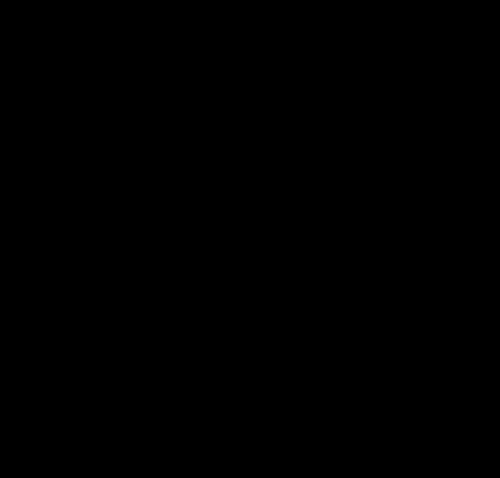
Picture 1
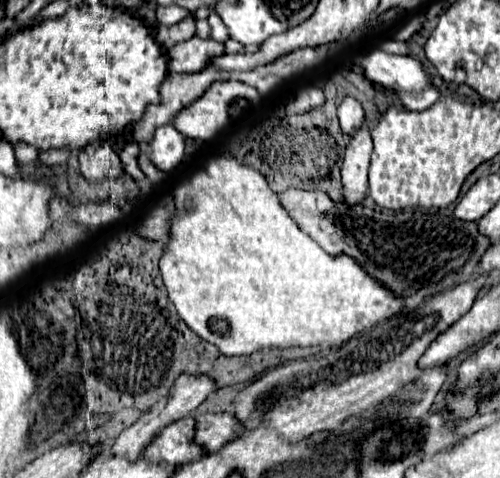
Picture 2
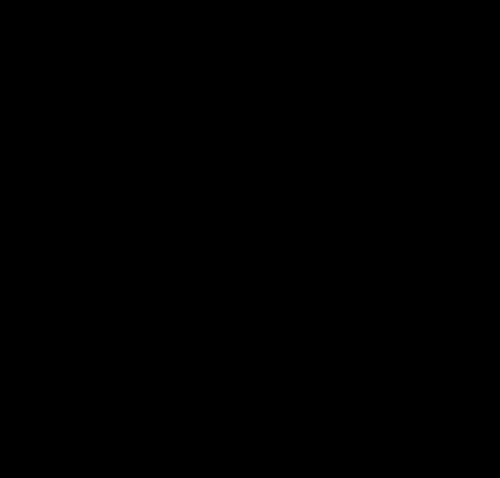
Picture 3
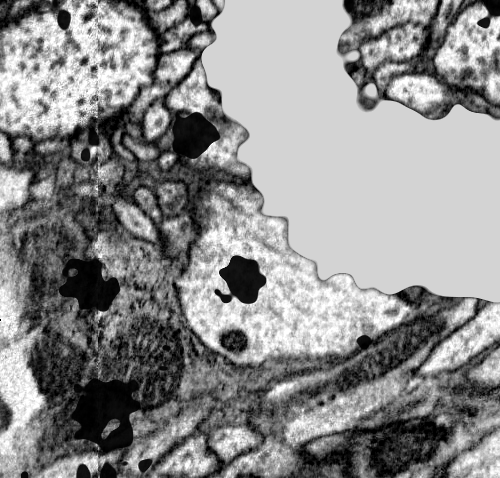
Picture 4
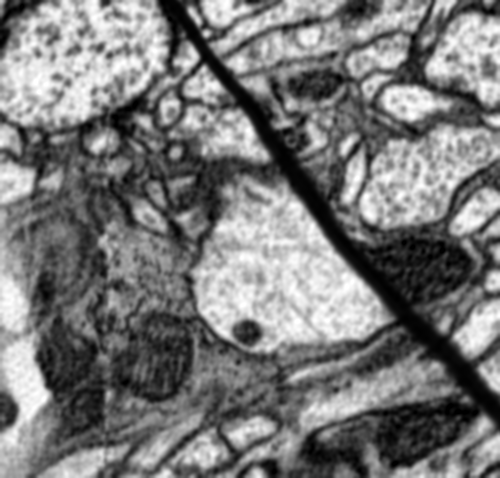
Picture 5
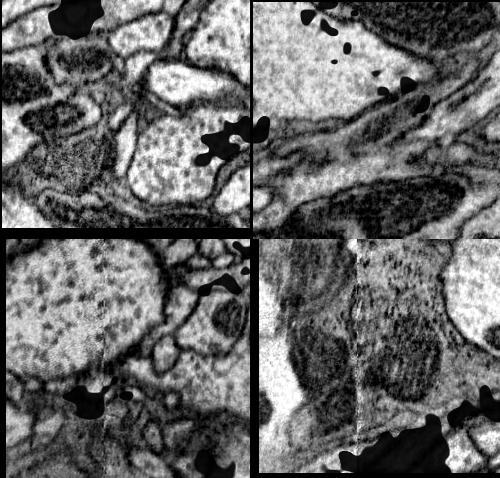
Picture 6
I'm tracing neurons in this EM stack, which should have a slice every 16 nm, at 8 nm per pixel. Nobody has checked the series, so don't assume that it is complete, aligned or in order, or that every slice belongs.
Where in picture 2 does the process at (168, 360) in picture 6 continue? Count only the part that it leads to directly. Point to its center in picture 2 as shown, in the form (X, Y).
(164, 154)

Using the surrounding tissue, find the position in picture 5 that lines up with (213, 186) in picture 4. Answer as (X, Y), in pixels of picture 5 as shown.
(226, 176)

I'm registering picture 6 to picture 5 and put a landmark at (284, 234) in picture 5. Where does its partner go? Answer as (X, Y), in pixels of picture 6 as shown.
(271, 10)

